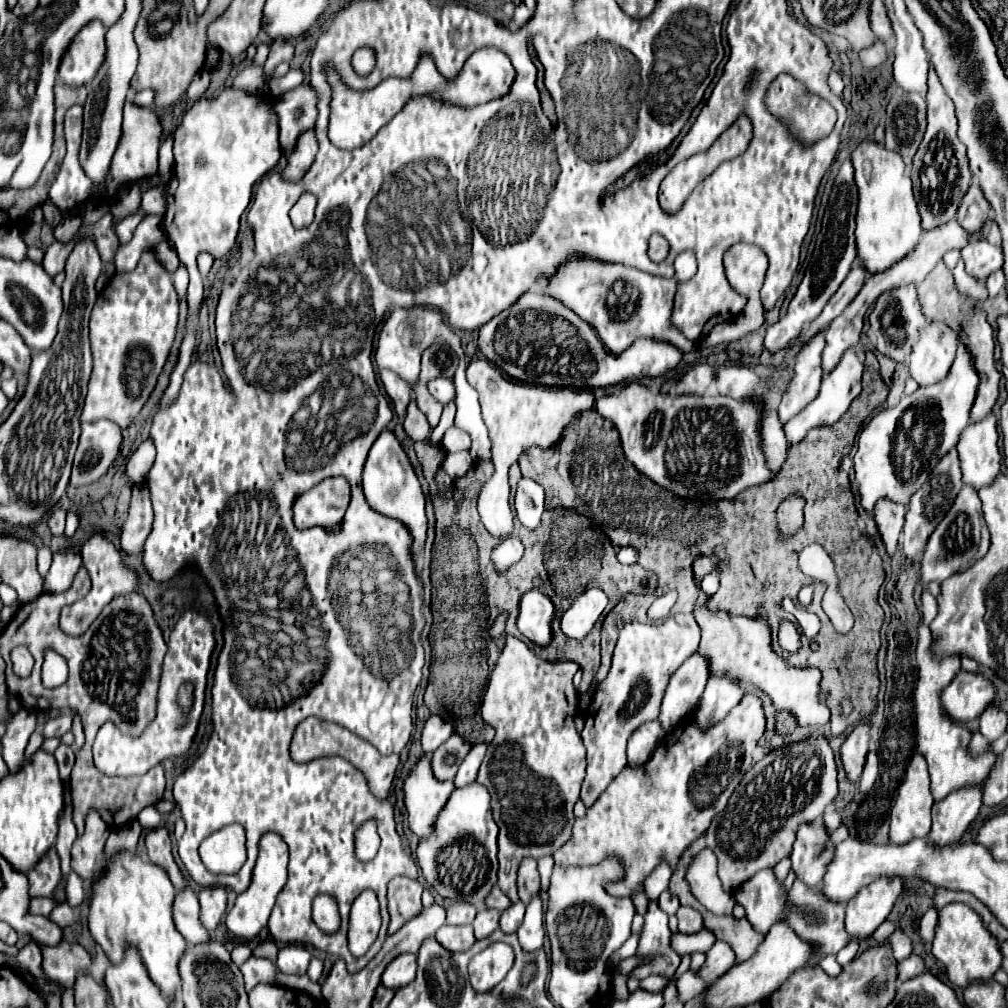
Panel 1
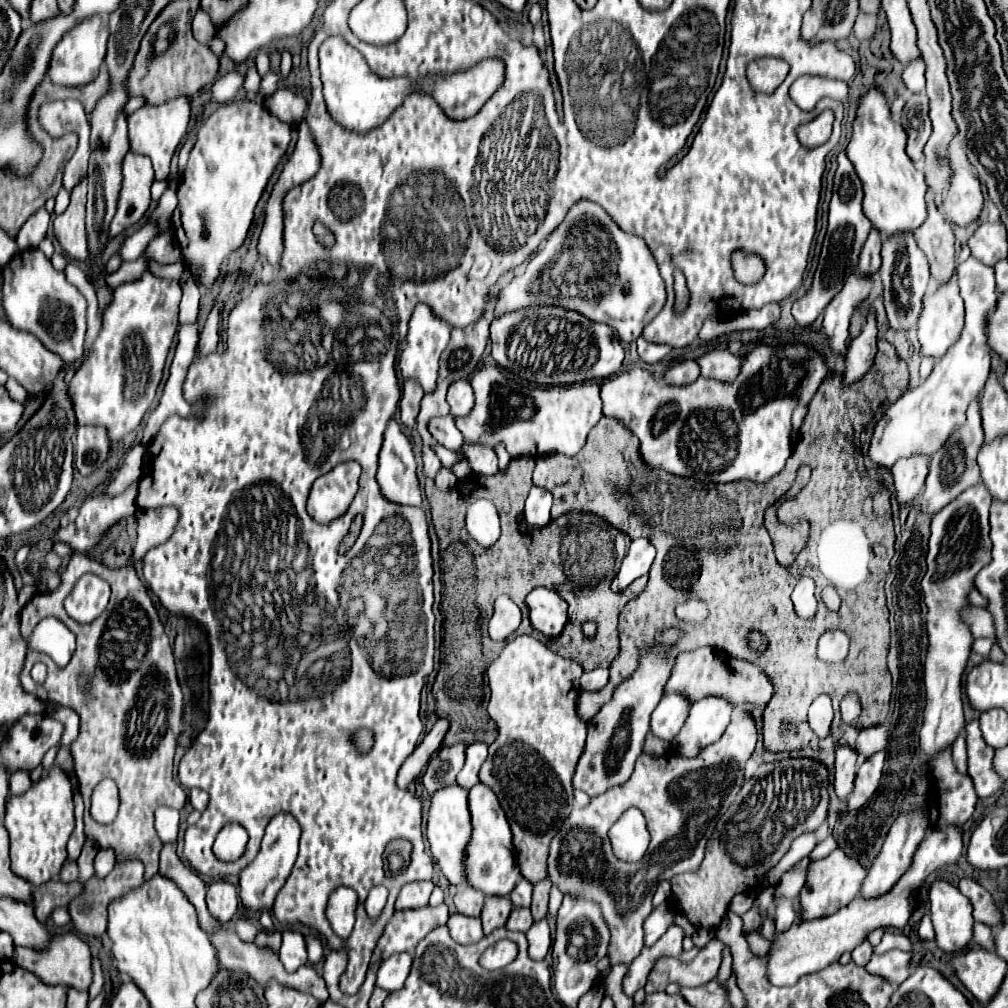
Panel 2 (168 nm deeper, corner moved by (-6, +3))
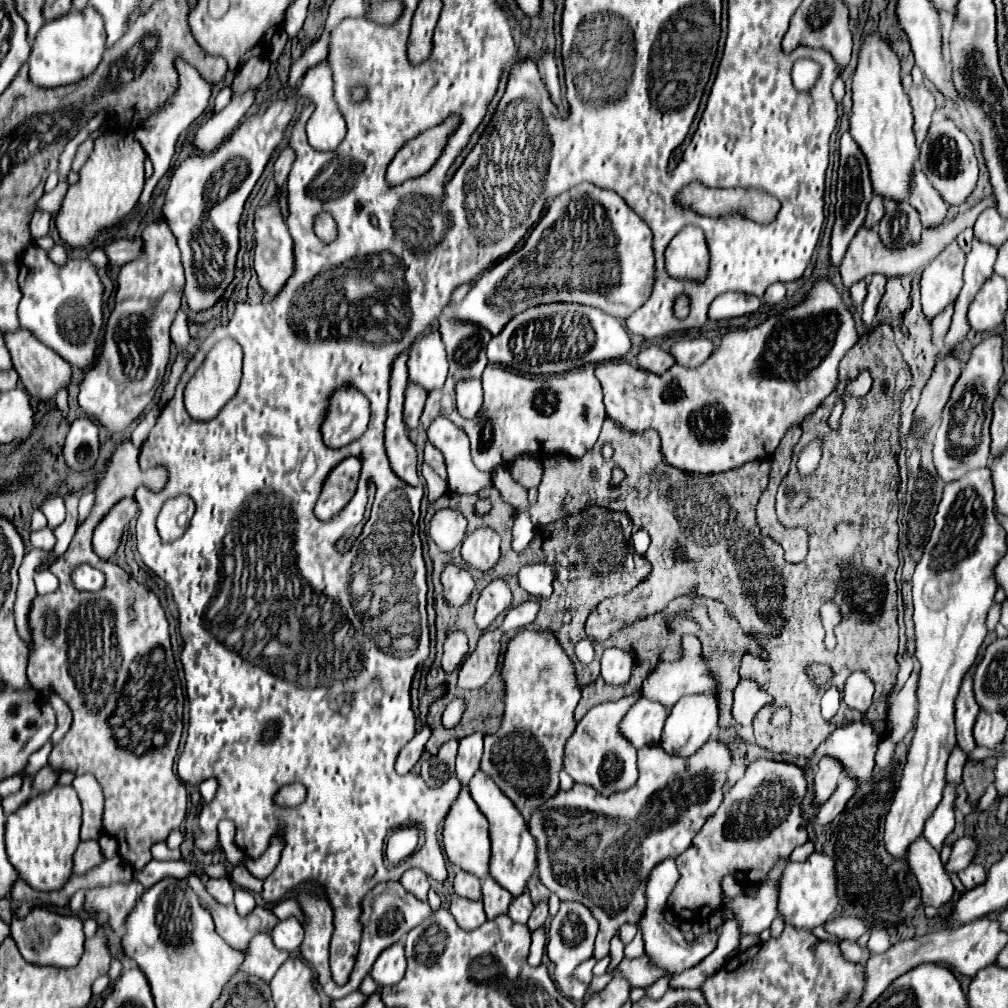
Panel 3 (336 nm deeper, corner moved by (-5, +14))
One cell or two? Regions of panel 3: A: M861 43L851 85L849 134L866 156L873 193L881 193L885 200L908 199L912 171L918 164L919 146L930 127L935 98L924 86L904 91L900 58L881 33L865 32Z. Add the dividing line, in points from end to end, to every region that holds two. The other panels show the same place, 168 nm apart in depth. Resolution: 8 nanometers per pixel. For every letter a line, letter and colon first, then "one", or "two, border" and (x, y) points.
A: two, border (907, 92), (911, 106), (913, 136), (918, 146)

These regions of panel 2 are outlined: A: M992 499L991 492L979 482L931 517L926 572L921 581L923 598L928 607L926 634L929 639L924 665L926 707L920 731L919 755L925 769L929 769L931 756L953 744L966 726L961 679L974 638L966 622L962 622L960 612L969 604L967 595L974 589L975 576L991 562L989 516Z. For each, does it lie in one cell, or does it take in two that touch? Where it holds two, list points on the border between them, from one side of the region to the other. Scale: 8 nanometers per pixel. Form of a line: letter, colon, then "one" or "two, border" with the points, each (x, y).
A: one

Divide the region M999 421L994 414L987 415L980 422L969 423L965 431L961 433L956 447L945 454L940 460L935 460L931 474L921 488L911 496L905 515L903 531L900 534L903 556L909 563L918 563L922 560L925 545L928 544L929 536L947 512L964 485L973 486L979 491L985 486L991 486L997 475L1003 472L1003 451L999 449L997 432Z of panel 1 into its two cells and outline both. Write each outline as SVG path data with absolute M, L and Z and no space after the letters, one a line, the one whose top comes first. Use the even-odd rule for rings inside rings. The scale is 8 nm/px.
M993 413L980 422L969 423L956 445L962 481L977 491L991 486L1003 472L1003 451L997 446L998 426L999 421Z
M956 447L945 454L940 460L935 460L937 466L933 464L931 474L921 488L911 496L908 502L908 509L905 515L903 531L900 534L900 545L902 545L903 556L909 563L918 563L922 560L925 545L928 544L929 536L947 512L964 486L962 481L962 470L960 468L960 458Z

